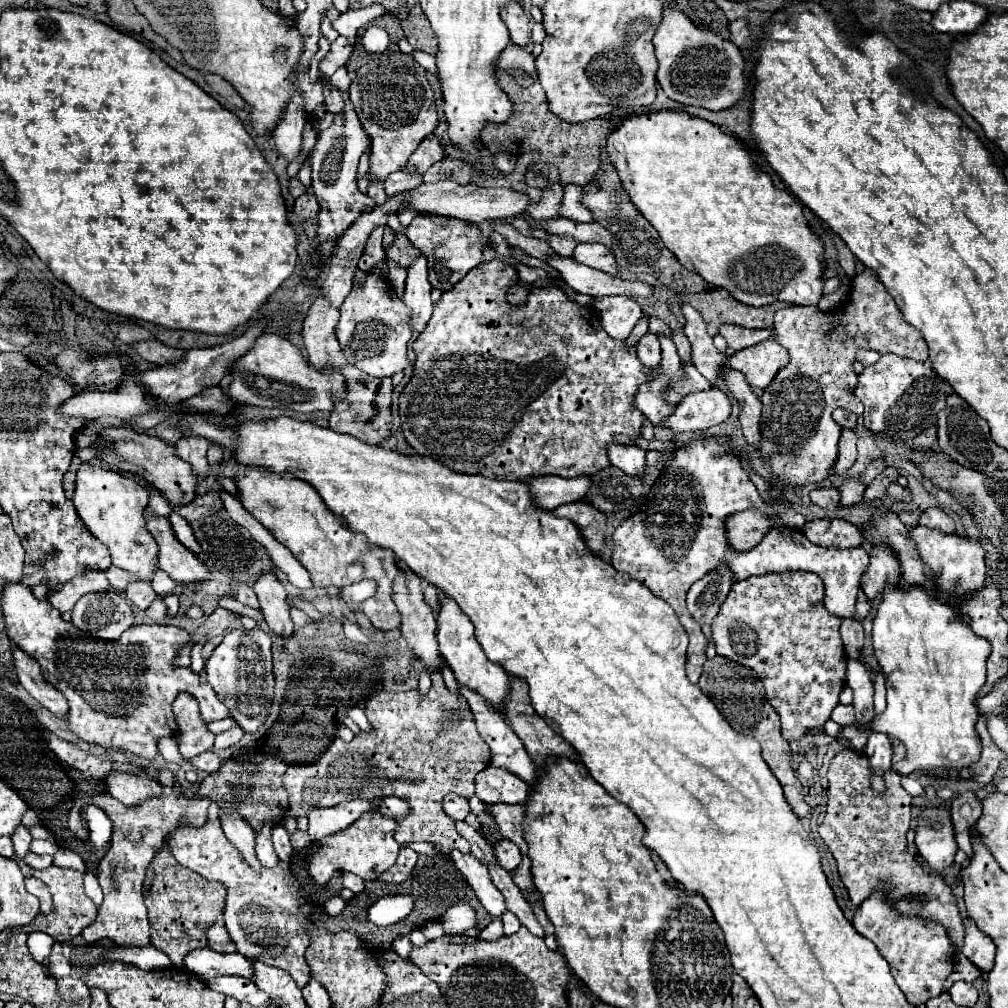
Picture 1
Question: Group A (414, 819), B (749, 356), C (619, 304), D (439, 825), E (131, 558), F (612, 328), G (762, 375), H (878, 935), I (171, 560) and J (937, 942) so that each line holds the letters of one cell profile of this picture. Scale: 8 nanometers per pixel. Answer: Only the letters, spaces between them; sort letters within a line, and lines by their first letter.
A D
B G
C F
E
H J
I

